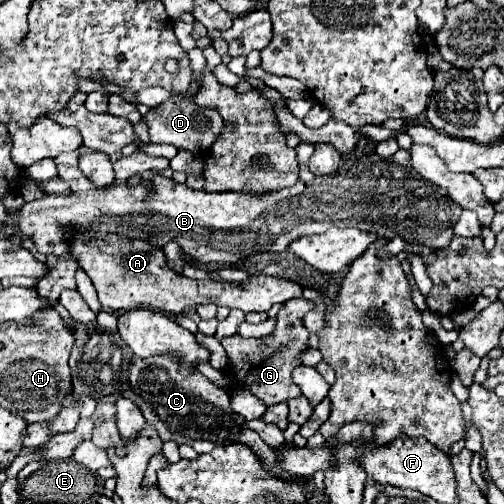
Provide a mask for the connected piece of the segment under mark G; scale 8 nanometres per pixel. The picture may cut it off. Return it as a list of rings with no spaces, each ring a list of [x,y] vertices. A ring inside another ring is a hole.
[[[303,298],[287,300],[279,310],[277,326],[271,336],[261,338],[261,340],[247,340],[247,338],[241,338],[239,334],[223,338],[223,348],[225,348],[227,356],[231,356],[231,372],[227,372],[227,374],[231,374],[233,388],[247,388],[257,398],[261,398],[267,406],[287,402],[287,400],[301,396],[299,388],[291,380],[291,372],[295,366],[301,364],[297,360],[297,356],[303,350],[307,350],[309,330],[303,326],[301,318],[311,308],[313,308],[313,302],[309,302],[309,300],[303,300]]]

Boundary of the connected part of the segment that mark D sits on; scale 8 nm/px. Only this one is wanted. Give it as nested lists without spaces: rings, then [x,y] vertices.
[[[169,100],[157,108],[151,108],[143,118],[147,120],[151,142],[173,144],[175,148],[187,148],[191,152],[201,152],[201,150],[205,152],[217,140],[223,126],[223,118],[219,116],[217,110],[199,108],[191,100],[181,100],[181,102]]]

